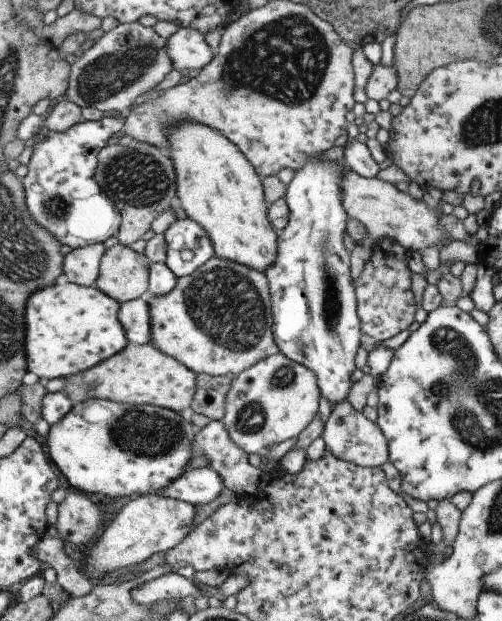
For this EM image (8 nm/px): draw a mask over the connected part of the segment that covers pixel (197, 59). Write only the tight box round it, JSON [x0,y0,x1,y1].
[167,28,216,71]

